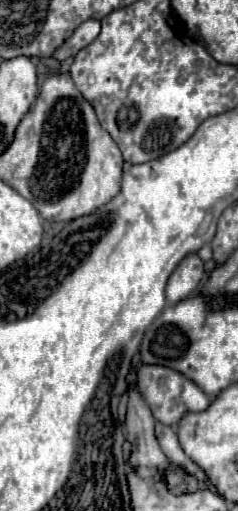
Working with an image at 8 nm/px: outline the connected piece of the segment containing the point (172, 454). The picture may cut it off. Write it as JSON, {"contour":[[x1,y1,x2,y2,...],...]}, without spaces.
{"contour":[[155,423,155,435,157,435,157,441,159,441,161,451,167,455,167,459,169,459,173,465,189,471,191,475,197,475,197,479,199,479,201,483,207,481,207,475,201,471,201,467,197,467,197,465,183,453,183,449,181,449,181,445,179,445,179,441,177,441,177,435,175,435,175,431,173,431,173,427,163,425,163,423]]}

